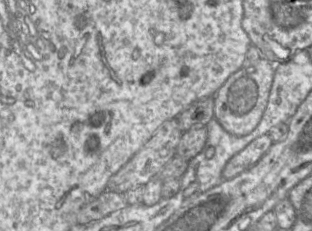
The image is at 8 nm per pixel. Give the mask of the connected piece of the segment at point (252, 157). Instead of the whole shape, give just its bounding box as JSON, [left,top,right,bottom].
[222,134,273,180]

